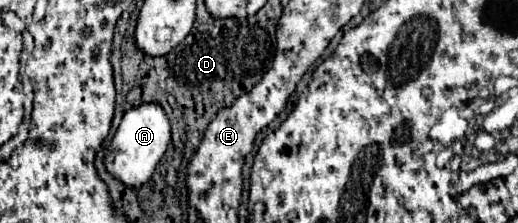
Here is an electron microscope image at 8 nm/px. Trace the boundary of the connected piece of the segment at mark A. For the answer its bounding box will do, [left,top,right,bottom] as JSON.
[106,103,172,187]

